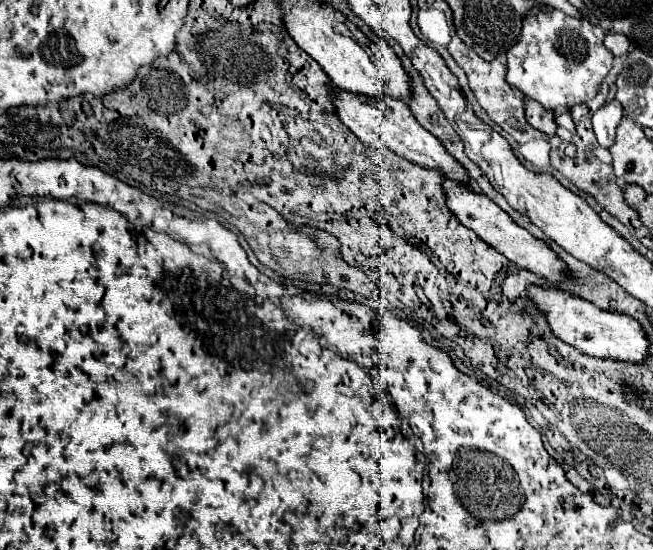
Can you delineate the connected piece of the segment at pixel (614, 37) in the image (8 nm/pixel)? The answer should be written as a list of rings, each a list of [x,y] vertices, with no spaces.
[[[607,33],[605,37],[605,47],[615,55],[615,57],[623,57],[629,53],[629,39],[625,35],[617,35],[617,33]]]

